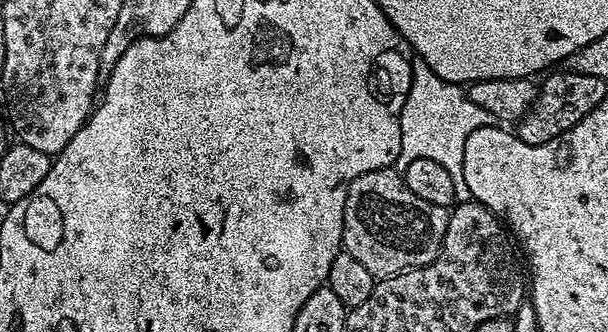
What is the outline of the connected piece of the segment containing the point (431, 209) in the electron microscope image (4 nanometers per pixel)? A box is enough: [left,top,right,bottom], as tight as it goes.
[343,168,449,279]

